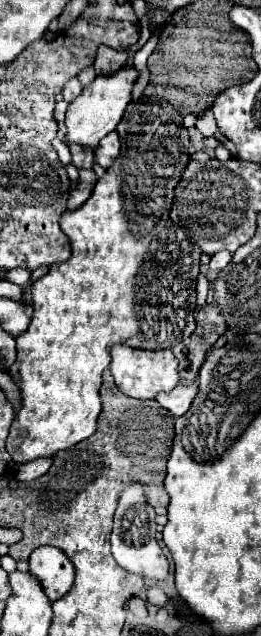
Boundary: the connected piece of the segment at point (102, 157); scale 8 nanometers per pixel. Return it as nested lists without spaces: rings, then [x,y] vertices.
[[[113,131],[107,137],[103,137],[103,141],[99,143],[99,147],[95,151],[95,161],[103,169],[109,169],[117,155],[119,155],[119,135],[117,135],[117,131]]]

